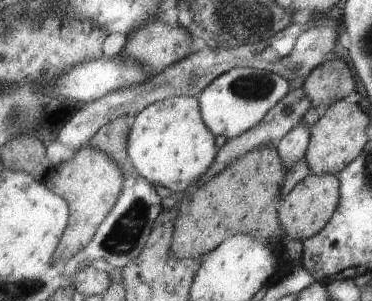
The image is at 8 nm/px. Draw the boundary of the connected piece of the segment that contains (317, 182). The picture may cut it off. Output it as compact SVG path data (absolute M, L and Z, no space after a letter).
M311 173L281 201L279 218L287 238L306 241L332 219L341 198L341 181L339 175Z

